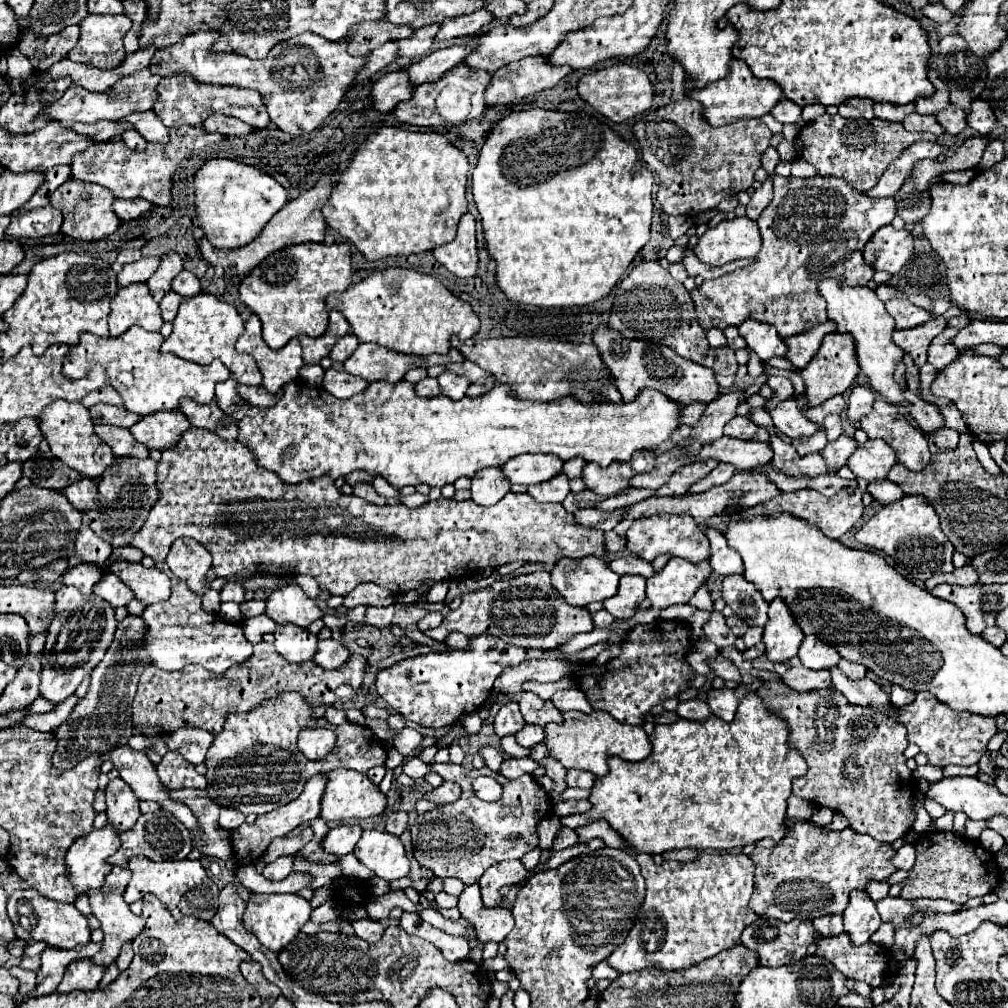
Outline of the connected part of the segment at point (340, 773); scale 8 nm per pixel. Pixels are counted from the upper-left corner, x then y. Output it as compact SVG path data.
M336 767L334 771L326 773L326 789L322 795L322 811L320 817L326 823L340 823L344 819L364 819L364 817L376 817L386 809L386 795L380 793L380 789L362 773L350 771L350 769L340 769Z

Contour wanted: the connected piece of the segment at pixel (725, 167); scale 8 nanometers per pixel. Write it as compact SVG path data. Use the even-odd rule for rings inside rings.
M694 99L670 101L668 105L644 113L632 127L640 149L642 159L648 169L656 173L658 179L658 201L668 215L698 215L708 209L714 209L722 199L736 197L740 191L746 191L754 183L754 173L760 167L760 157L770 145L770 129L760 119L736 121L722 127L710 127L702 117L702 105Z

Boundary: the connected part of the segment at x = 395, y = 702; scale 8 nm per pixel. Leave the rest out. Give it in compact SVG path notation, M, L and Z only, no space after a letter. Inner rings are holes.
M494 635L470 639L468 651L428 653L404 659L376 673L378 695L408 721L422 727L450 727L464 715L480 711L492 693L496 677L506 667L514 667L526 659L522 647L514 647Z

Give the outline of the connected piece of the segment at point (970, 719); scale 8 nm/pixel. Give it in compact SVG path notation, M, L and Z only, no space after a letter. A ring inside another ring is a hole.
M918 693L916 701L902 707L898 719L908 729L908 741L916 743L920 751L928 757L930 765L974 765L986 753L986 745L996 733L996 719L984 715L970 715L960 711L950 711L944 703L938 703L930 693Z

